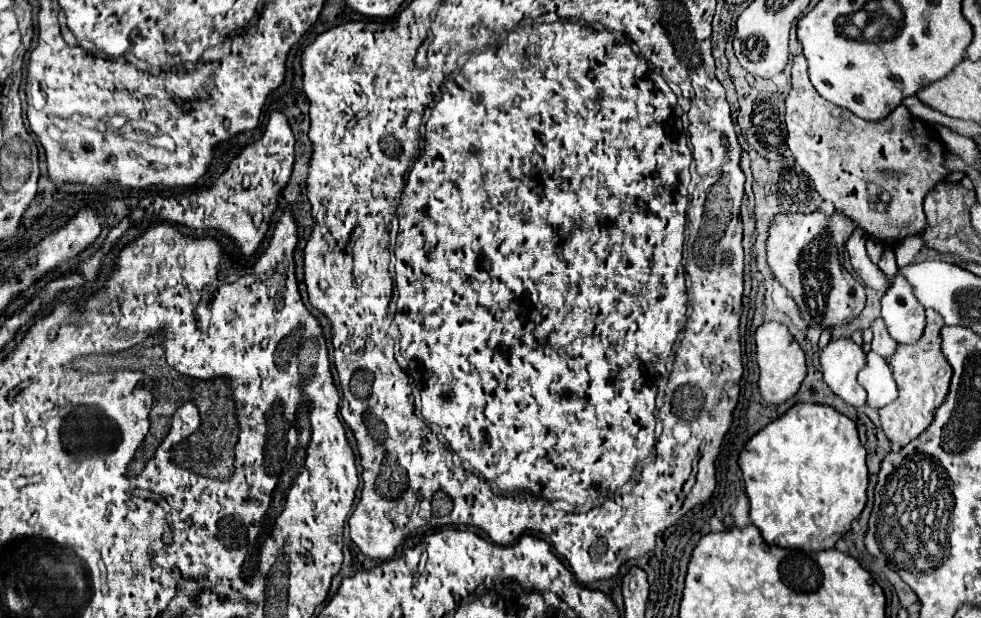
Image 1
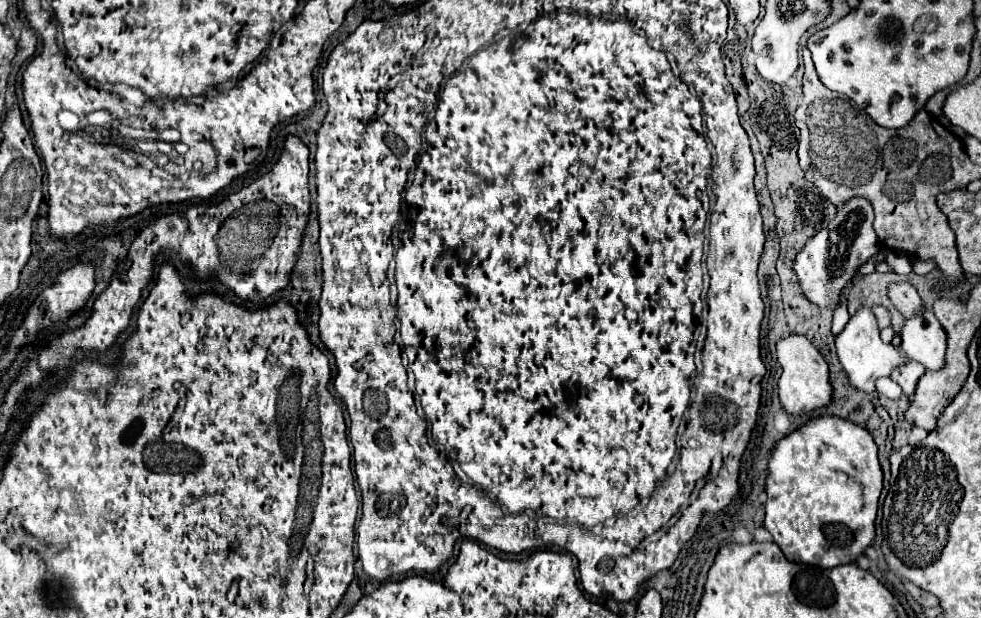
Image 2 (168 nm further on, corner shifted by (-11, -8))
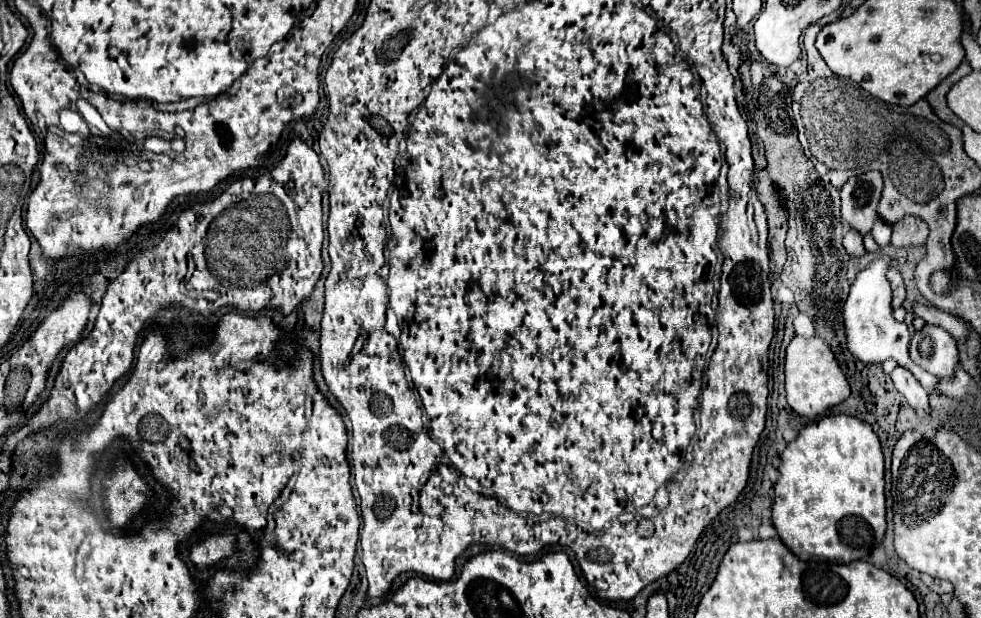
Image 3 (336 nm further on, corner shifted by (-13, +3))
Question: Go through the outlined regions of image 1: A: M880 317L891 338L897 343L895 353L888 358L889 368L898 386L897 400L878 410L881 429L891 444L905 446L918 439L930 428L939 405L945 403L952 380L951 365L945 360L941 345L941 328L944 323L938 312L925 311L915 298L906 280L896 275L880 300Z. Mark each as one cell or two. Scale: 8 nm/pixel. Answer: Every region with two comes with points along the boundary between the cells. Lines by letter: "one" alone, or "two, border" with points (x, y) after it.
A: two, border (926, 311), (924, 327), (918, 338), (910, 344), (897, 343)

